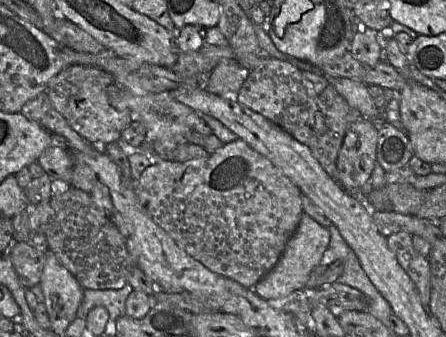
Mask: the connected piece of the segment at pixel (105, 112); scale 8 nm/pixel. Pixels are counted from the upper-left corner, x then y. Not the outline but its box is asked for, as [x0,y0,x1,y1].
[45,65,133,146]

